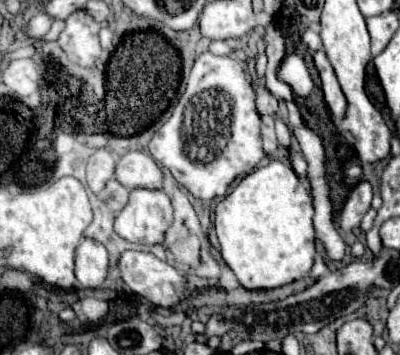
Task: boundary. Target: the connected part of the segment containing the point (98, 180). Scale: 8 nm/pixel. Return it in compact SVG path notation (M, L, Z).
M98 149L90 157L86 175L88 175L88 187L92 189L94 195L102 193L106 183L114 177L114 165L116 165L116 159L106 149Z

